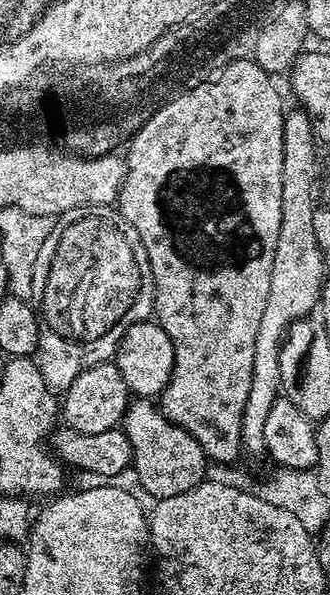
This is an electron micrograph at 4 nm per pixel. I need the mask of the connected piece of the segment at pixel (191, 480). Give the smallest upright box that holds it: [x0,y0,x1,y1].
[121,399,209,498]

